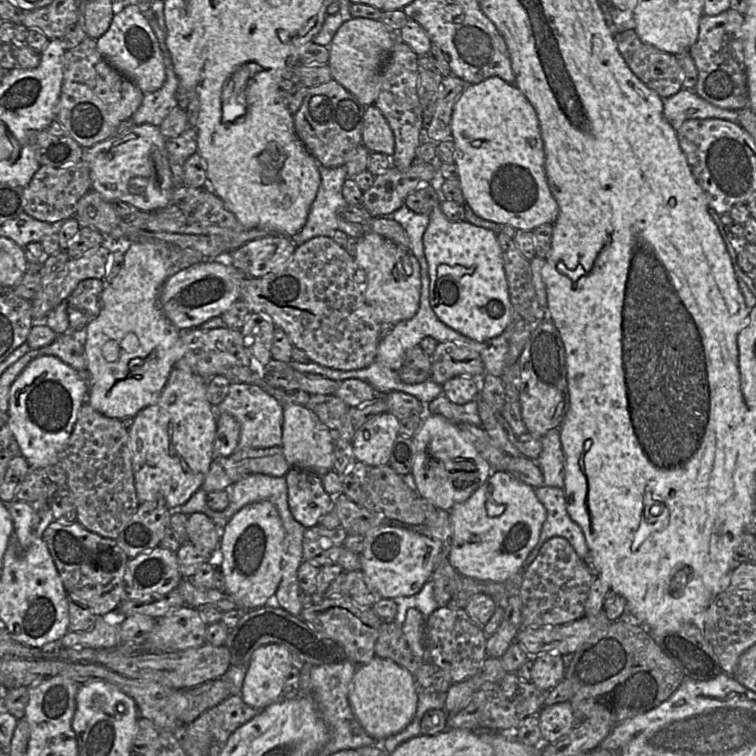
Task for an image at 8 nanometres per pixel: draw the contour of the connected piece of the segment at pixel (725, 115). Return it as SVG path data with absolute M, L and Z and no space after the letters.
M681 89L679 92L668 98L663 98L663 115L666 120L677 131L684 121L689 119L724 119L731 122L737 122L739 112L717 107L701 98L694 90Z

